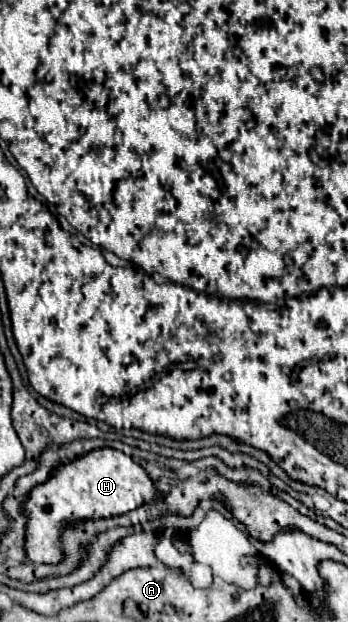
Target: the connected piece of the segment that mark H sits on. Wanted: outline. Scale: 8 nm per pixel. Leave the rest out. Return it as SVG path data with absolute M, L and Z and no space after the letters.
M92 450L92 454L82 454L72 462L64 462L64 466L56 466L56 470L52 470L44 486L34 486L32 494L28 494L24 502L26 558L38 564L56 564L62 560L58 538L64 524L84 518L120 516L152 500L154 494L152 480L144 468L134 458L120 454L120 450Z

